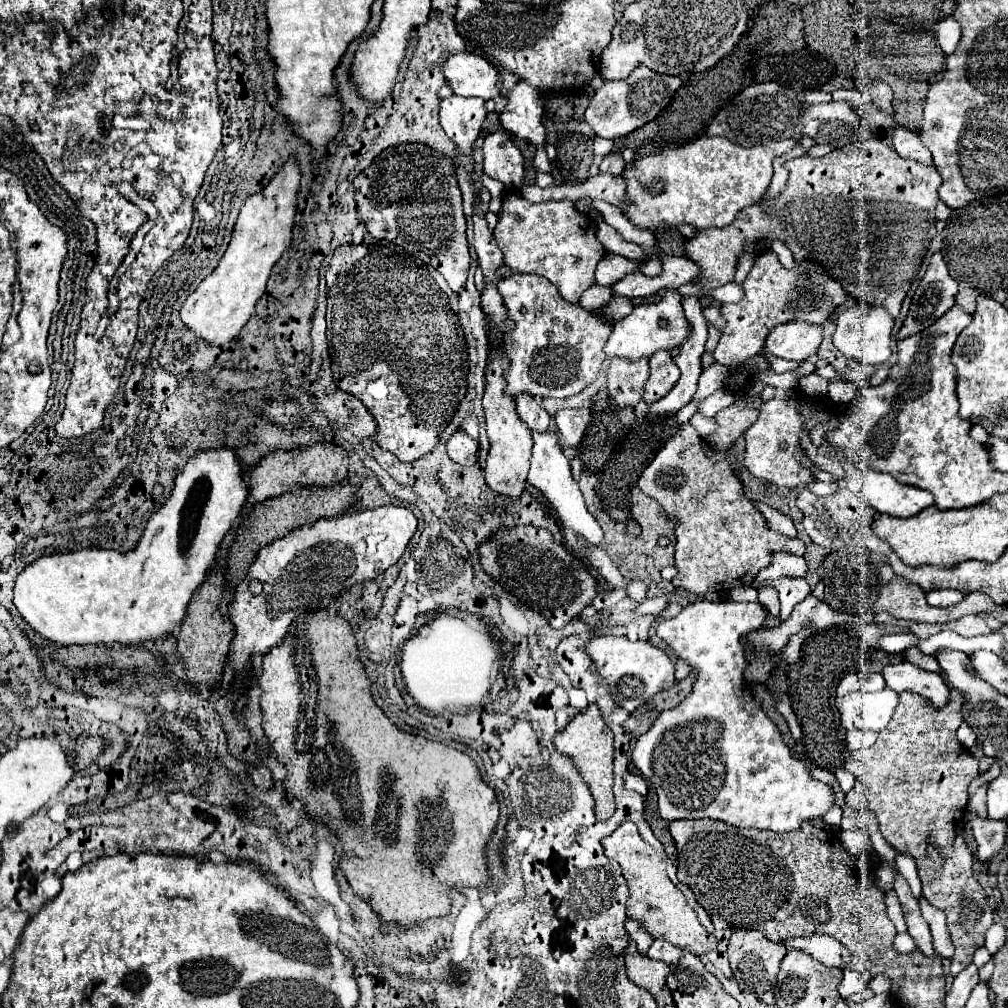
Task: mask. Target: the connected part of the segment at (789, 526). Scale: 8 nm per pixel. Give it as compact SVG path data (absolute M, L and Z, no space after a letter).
M760 501L756 503L756 507L764 515L766 525L770 529L774 529L774 531L778 531L778 533L782 533L786 537L796 537L796 527L794 527L794 523L792 523L790 517L786 517L784 513L780 513L774 507L768 507L766 503L760 503Z

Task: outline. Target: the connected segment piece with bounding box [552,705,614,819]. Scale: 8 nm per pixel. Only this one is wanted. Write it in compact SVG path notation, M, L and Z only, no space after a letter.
M590 705L586 711L578 713L564 731L556 733L554 739L554 749L568 759L572 759L576 771L580 773L582 781L590 787L590 793L594 797L594 813L598 819L608 819L614 813L614 793L612 793L612 755L614 755L614 739L612 731L606 727L602 721L602 715L596 705Z

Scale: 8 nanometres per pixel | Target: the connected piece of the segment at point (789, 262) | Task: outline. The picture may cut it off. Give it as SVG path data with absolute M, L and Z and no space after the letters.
M774 241L774 243L772 243L772 251L778 255L778 259L780 259L782 267L786 267L786 269L794 267L794 257L792 257L790 249L788 249L782 241Z

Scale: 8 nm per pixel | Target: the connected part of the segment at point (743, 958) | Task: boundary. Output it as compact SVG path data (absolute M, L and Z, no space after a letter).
M738 929L732 933L728 941L728 959L730 959L730 969L732 977L736 979L740 991L744 993L754 993L760 1001L774 1005L774 985L776 985L776 975L782 957L786 955L786 949L782 943L774 943L764 937L760 931L744 931Z

